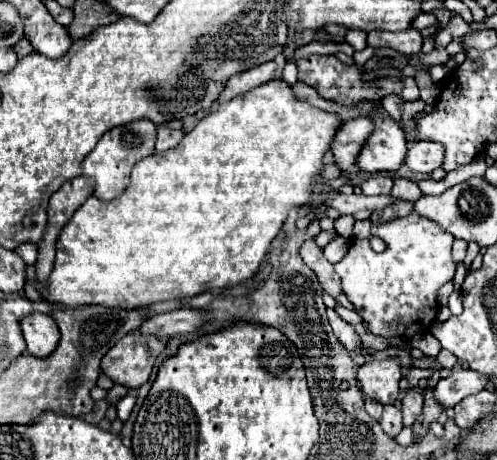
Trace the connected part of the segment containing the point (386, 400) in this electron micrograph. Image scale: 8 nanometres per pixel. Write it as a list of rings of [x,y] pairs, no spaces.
[[[374,359],[372,363],[364,363],[358,373],[358,389],[366,399],[372,399],[380,405],[396,403],[398,399],[398,383],[402,379],[400,365],[396,359]]]

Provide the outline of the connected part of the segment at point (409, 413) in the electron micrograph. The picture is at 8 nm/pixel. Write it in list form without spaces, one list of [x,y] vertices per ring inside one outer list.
[[[408,391],[406,397],[402,399],[402,413],[404,413],[404,427],[412,427],[412,423],[418,419],[422,413],[424,405],[424,395],[418,391]]]

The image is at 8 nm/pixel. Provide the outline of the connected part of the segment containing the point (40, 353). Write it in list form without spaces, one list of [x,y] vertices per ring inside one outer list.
[[[32,313],[22,319],[22,333],[28,345],[28,353],[34,357],[48,357],[58,341],[60,331],[56,321],[46,313]]]

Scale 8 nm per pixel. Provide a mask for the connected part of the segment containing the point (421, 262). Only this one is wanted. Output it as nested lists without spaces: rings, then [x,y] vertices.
[[[416,211],[382,225],[374,225],[372,235],[386,241],[386,251],[376,253],[366,239],[352,239],[344,259],[334,265],[342,279],[342,291],[372,335],[386,339],[412,339],[414,335],[428,333],[436,323],[436,293],[444,283],[454,279],[454,237],[436,221],[422,219]]]

